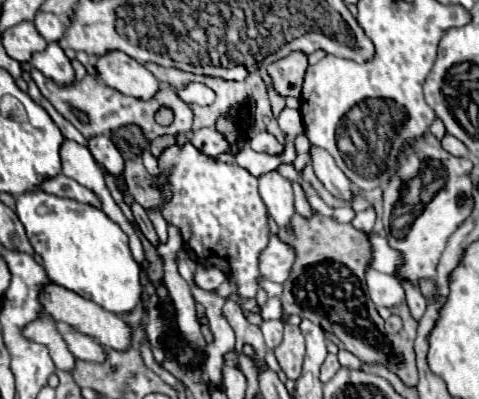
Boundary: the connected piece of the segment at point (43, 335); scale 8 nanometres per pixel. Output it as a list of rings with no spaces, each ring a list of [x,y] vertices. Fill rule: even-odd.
[[[42,312],[34,322],[27,324],[22,334],[28,340],[44,344],[50,350],[50,356],[52,356],[56,368],[66,370],[66,372],[70,372],[74,368],[74,356],[68,352],[68,346],[62,340],[56,320],[52,320],[52,316],[48,316],[46,312]]]

